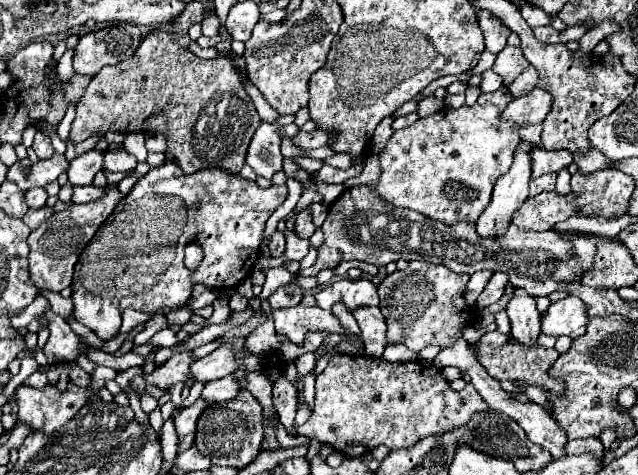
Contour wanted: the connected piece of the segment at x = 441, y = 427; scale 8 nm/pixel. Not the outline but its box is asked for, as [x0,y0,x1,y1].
[294,354,490,458]

